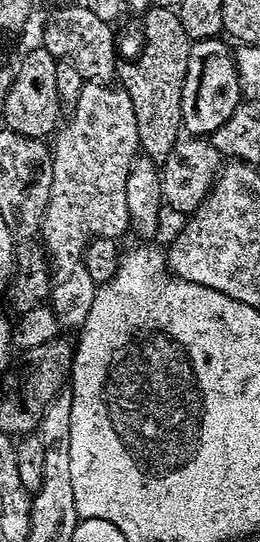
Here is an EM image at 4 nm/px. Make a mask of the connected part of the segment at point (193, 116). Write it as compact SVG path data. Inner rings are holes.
M220 38L191 41L185 84L182 86L181 118L183 120L183 131L193 137L211 137L212 132L218 130L242 103L242 89L236 58L233 49L228 49L222 41L223 39Z

